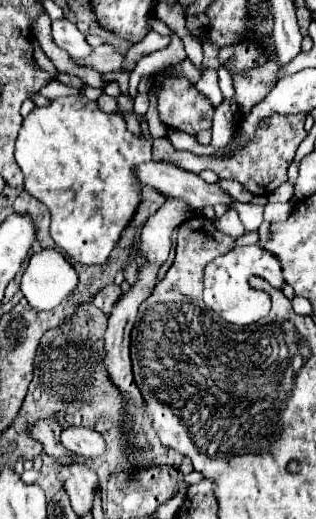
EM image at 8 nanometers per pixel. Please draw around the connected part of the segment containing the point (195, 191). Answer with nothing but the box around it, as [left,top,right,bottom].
[135,161,231,209]

